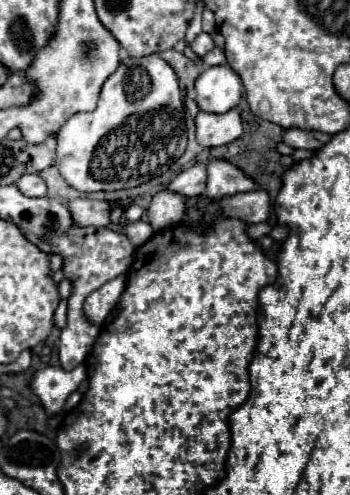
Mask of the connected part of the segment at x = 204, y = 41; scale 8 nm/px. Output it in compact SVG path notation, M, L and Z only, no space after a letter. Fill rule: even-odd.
M199 33L197 37L195 37L195 41L191 43L191 49L199 55L199 57L203 57L207 51L211 51L215 45L213 45L213 41L211 41L211 37L207 35L207 33Z

